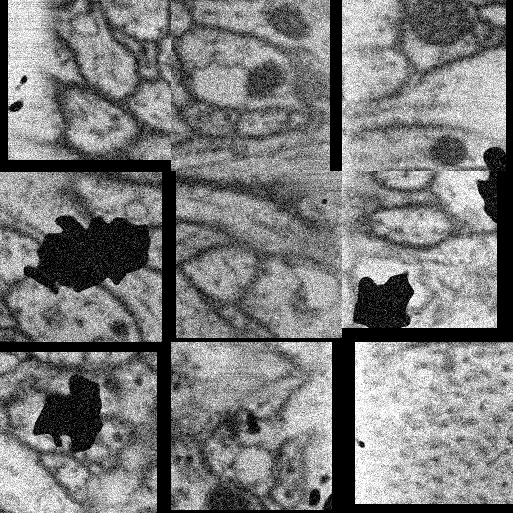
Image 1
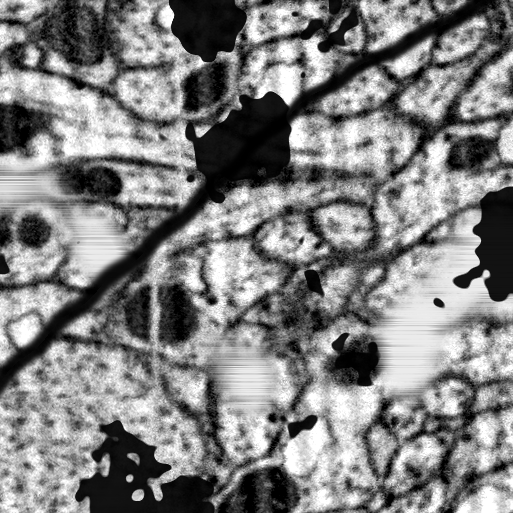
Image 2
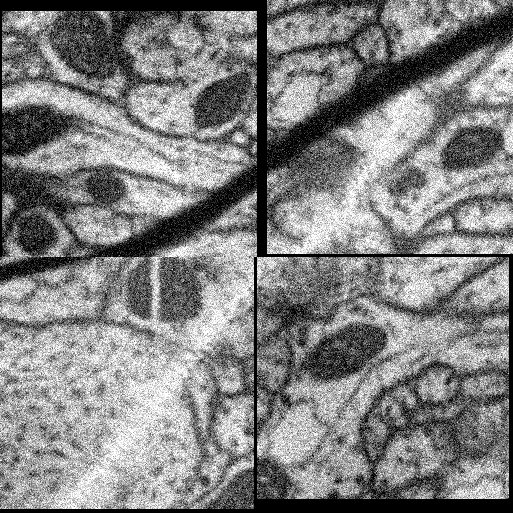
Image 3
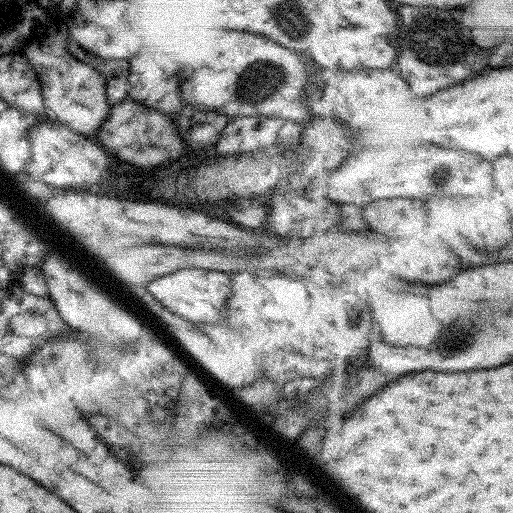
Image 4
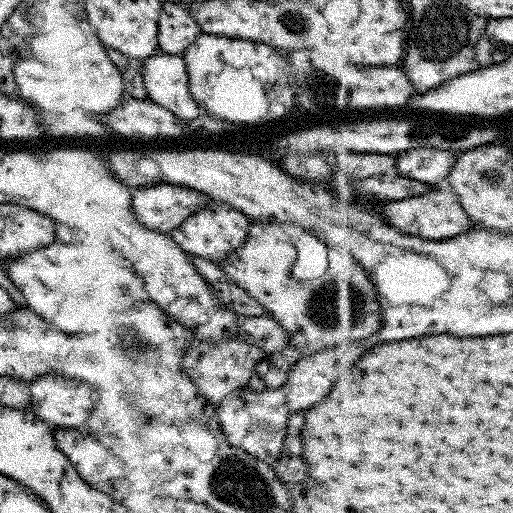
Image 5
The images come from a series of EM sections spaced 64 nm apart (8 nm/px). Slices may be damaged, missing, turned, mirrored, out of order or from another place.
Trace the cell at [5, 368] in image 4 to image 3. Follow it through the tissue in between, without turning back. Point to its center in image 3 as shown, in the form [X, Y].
[484, 387]

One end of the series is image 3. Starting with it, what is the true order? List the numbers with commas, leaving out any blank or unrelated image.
3, 2, 5, 1, 4

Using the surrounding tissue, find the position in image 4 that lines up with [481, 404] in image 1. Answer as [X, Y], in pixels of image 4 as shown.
[460, 437]

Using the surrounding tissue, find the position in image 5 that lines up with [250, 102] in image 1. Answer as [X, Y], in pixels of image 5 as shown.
[259, 111]

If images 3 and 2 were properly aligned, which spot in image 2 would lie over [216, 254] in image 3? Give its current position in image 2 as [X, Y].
[211, 265]

